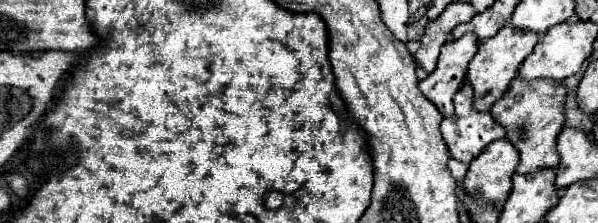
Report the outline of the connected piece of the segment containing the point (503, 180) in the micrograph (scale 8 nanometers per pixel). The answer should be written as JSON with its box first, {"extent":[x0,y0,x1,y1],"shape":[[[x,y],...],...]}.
{"extent":[464,139,520,205],"shape":[[[508,139],[492,141],[468,167],[464,177],[466,193],[492,205],[504,205],[518,159],[520,153]]]}

